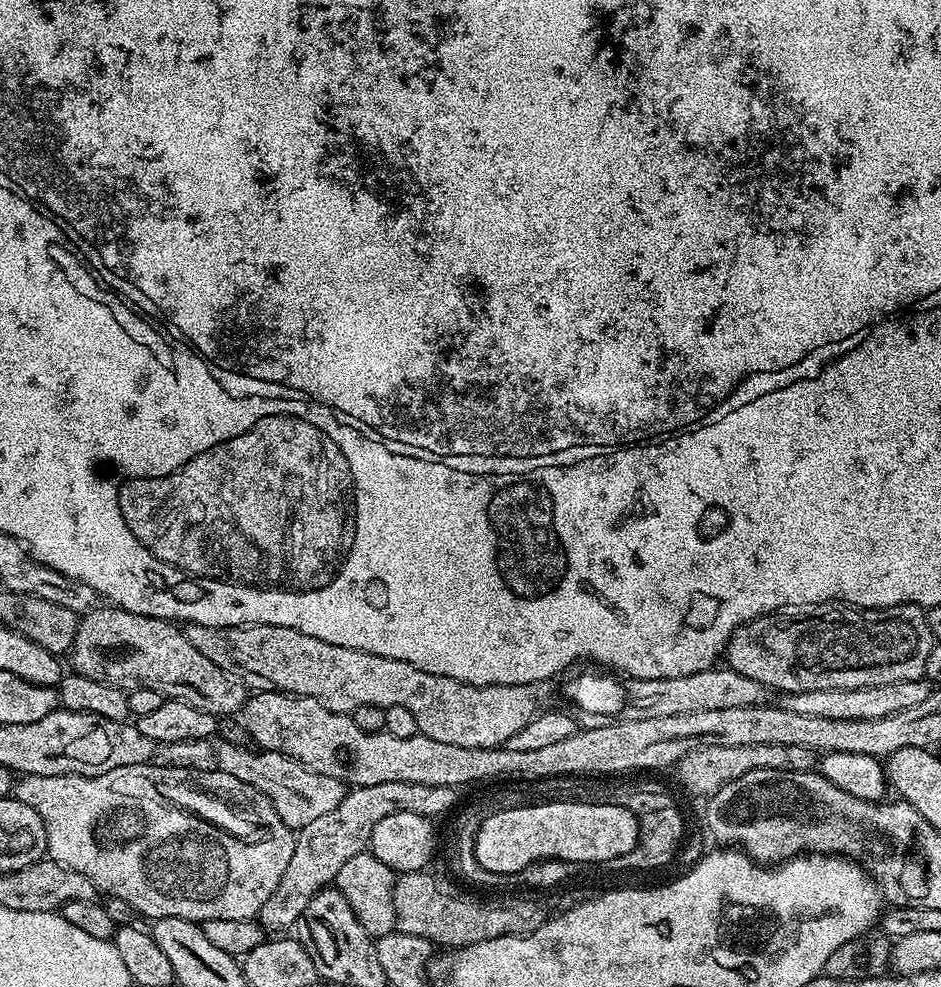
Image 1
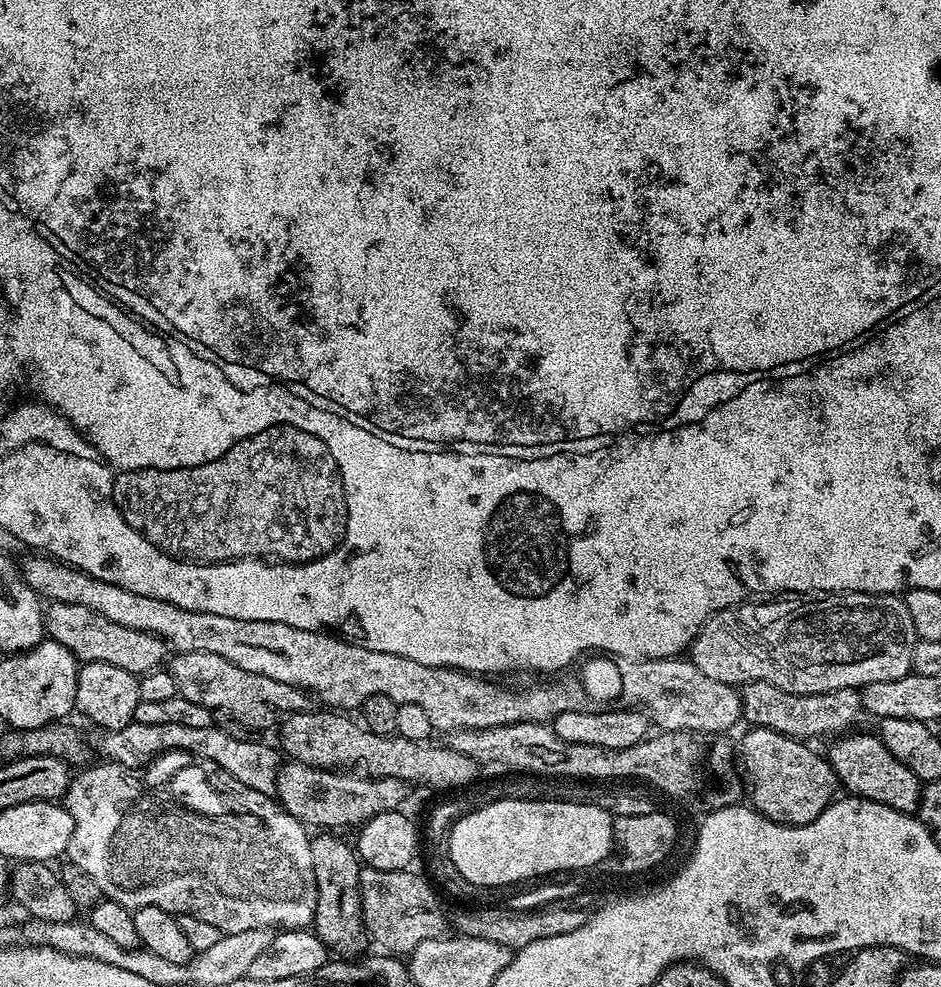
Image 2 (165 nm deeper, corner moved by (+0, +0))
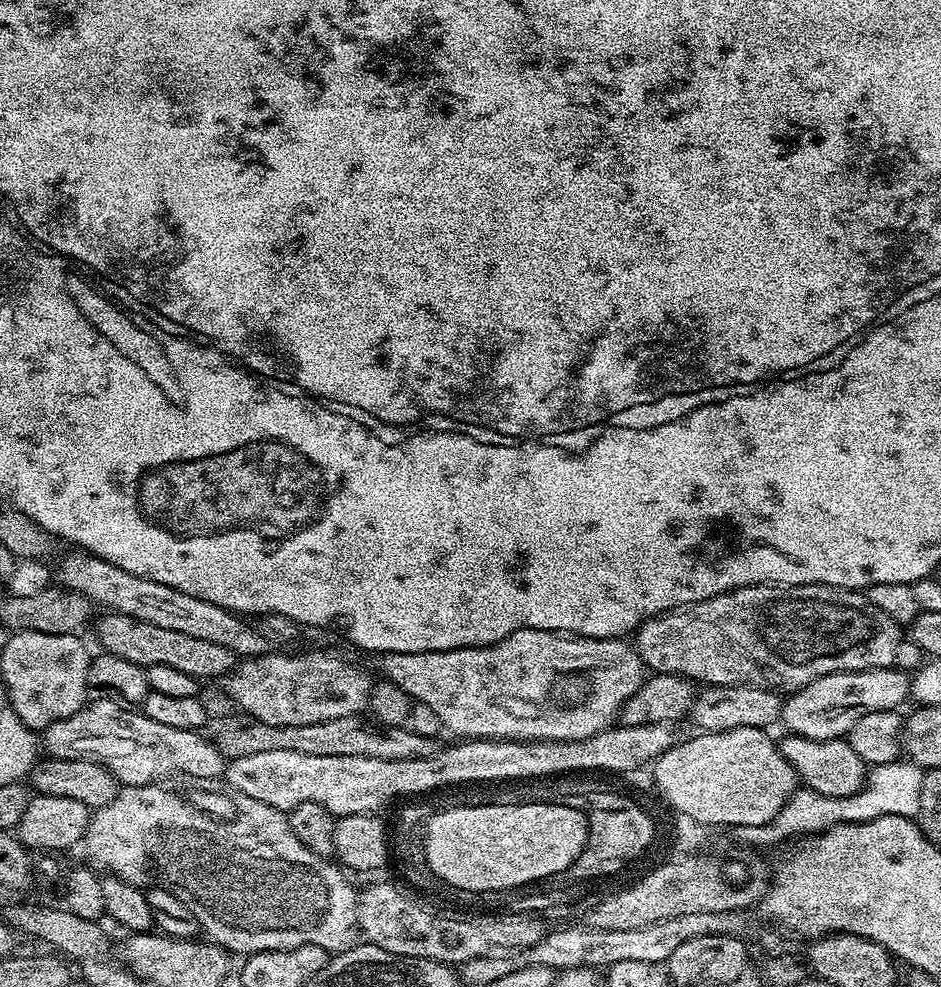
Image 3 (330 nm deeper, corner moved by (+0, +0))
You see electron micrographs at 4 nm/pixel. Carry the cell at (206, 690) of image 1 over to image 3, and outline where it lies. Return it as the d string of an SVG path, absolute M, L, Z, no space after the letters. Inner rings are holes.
M272 650L263 656L241 659L223 677L222 687L232 699L233 705L248 715L245 717L266 722L266 726L310 726L314 722L330 722L330 718L346 718L363 713L367 709L374 683L373 673L369 672L332 652L304 652L301 656L283 656Z

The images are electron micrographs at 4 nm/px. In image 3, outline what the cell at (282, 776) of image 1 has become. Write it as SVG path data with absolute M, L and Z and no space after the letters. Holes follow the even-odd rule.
M93 699L85 703L70 718L62 718L62 722L54 722L43 729L42 744L48 747L47 755L57 760L97 760L113 772L116 779L124 786L142 786L164 782L167 776L180 772L184 776L194 778L220 778L226 772L226 758L216 749L215 743L208 740L200 732L190 730L174 730L174 726L166 726L162 722L154 722L154 718L146 718L143 711L129 710L125 705L115 704L112 700Z

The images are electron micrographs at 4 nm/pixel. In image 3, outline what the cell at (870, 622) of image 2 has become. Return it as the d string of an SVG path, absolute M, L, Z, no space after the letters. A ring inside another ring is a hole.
M754 584L751 588L735 588L733 592L724 592L721 596L711 596L697 604L685 604L683 608L674 608L671 612L664 612L661 616L652 616L636 629L634 647L640 655L643 667L653 673L665 672L666 674L685 676L700 686L745 684L751 688L770 688L773 692L791 694L826 674L893 667L894 654L898 651L898 642L901 638L901 625L896 624L894 618L890 618L890 614L886 614L886 610L878 610L878 606L874 606L874 602L870 602L863 591L835 588L829 584L793 584L791 586Z

